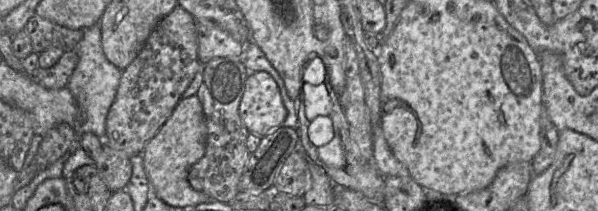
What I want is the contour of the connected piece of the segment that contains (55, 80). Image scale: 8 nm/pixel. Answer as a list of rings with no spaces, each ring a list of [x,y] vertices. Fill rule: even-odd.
[[[67,50],[53,66],[46,69],[37,67],[29,76],[46,89],[65,88],[78,61],[76,51]]]

